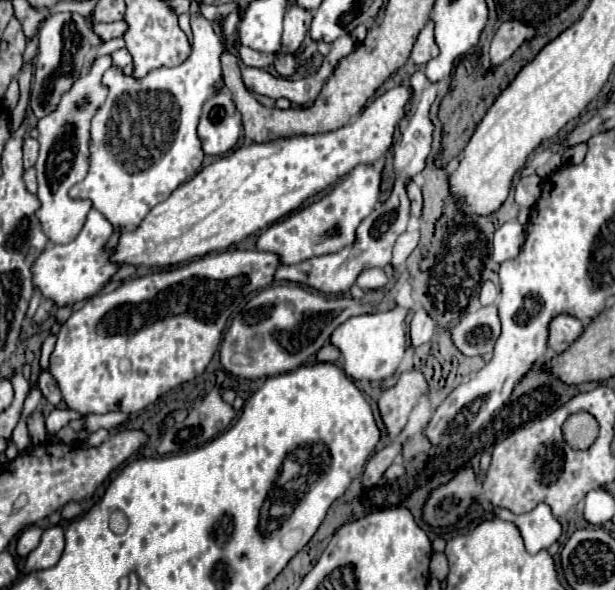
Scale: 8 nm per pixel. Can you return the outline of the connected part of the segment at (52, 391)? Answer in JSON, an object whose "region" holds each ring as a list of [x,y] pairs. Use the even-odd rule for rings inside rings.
{"region":[[[43,371],[39,377],[39,389],[43,391],[43,397],[51,403],[51,405],[59,405],[61,403],[61,391],[57,381],[51,377],[49,371]]]}

